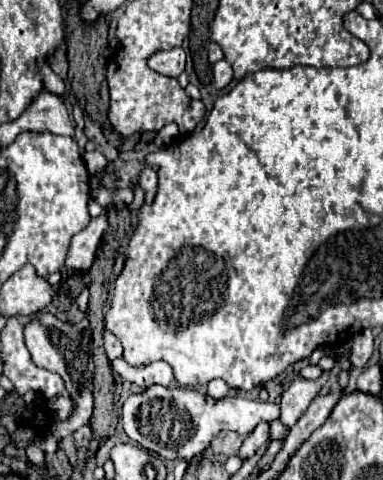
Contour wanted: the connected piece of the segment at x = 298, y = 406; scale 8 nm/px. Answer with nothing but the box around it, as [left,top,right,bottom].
[279,372,329,430]

